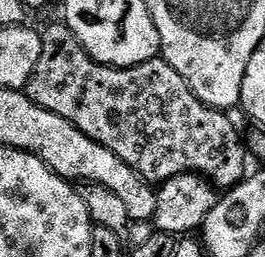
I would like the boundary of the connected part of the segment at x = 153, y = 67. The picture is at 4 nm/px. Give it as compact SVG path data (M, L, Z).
M63 22L53 24L43 32L43 54L39 54L39 63L35 66L35 74L31 74L29 84L23 89L43 110L51 110L51 114L59 114L59 118L67 118L87 138L99 142L99 146L107 146L111 154L123 158L131 170L135 170L143 179L154 186L164 185L176 176L184 177L185 172L202 172L204 179L212 183L218 190L228 190L241 183L247 175L247 144L243 132L233 125L232 115L220 108L207 106L189 89L189 84L179 74L179 70L171 70L166 60L148 60L128 69L127 74L115 74L107 64L92 60L87 50L75 38L75 34Z

